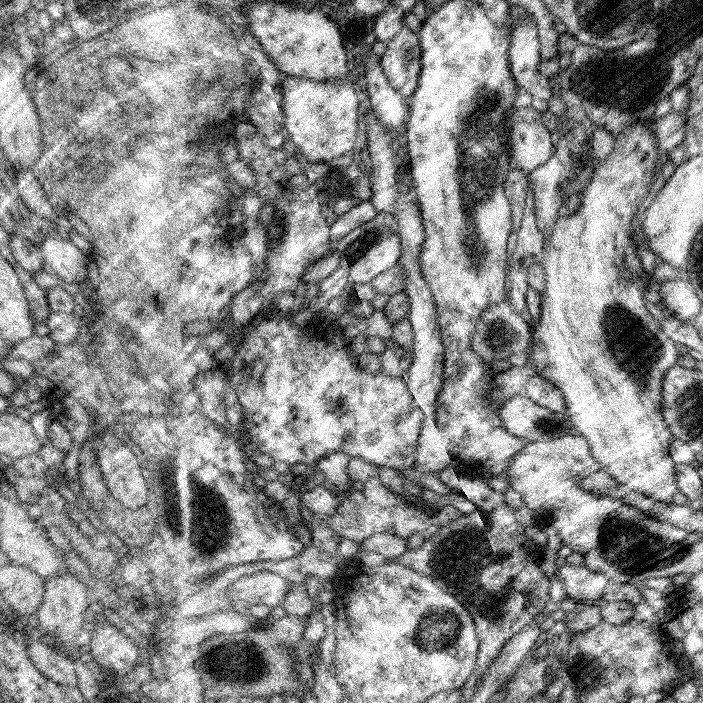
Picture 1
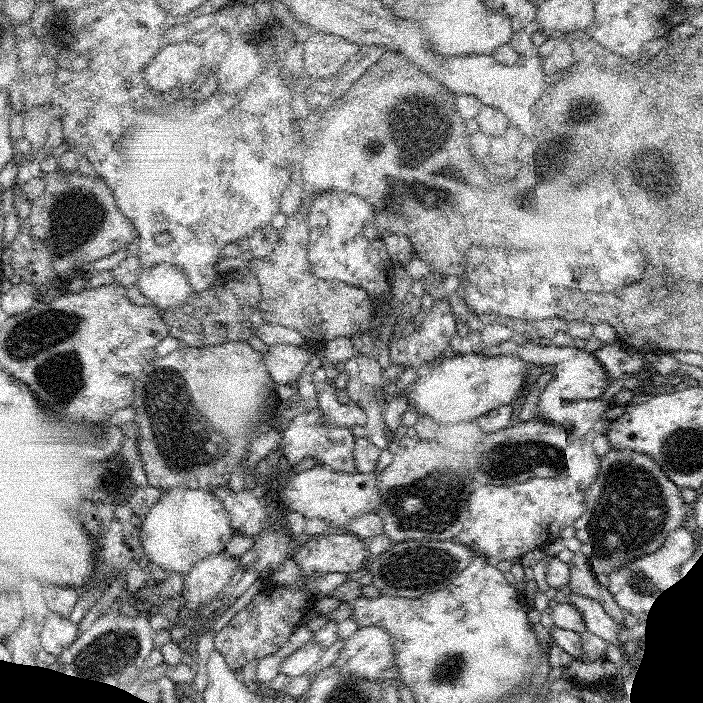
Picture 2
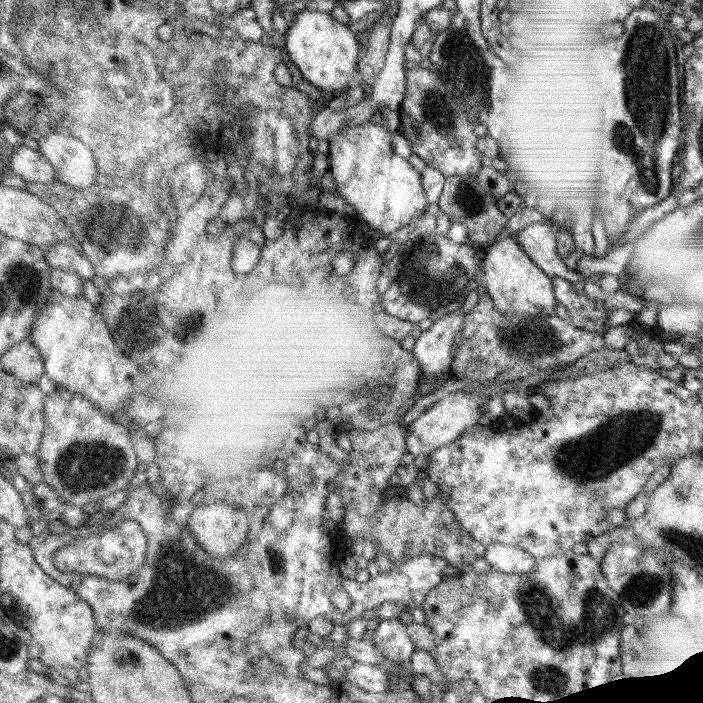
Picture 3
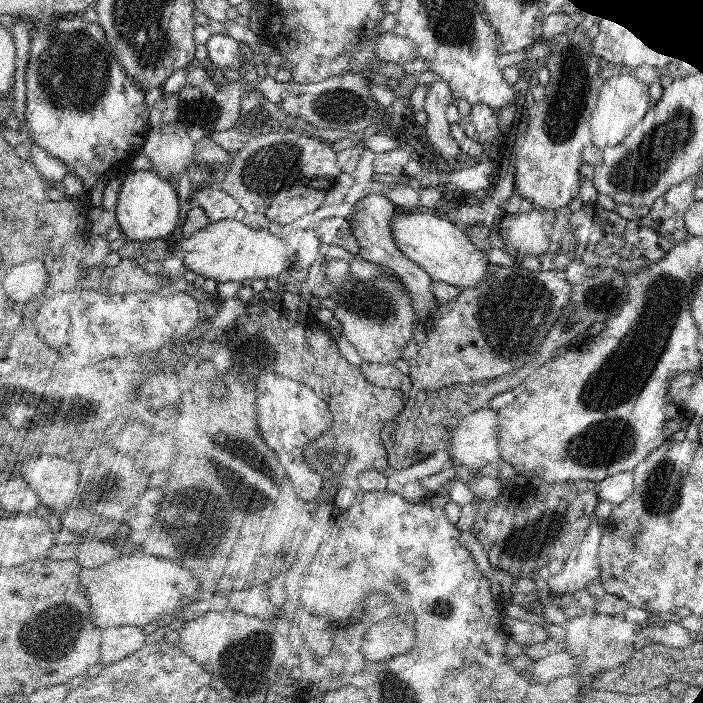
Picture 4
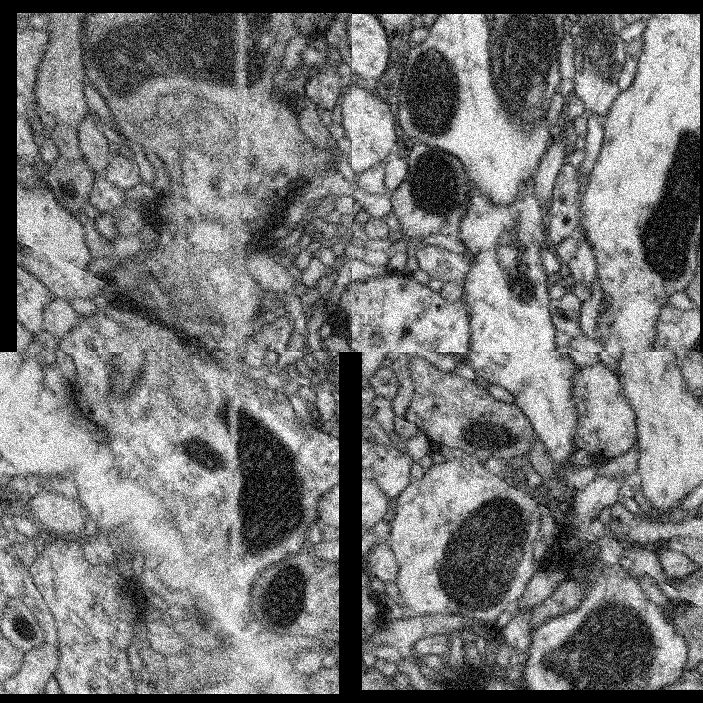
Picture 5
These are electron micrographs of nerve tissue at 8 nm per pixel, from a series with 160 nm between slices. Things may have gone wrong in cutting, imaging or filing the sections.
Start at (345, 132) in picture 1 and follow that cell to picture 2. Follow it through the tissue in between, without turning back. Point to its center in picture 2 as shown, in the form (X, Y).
(462, 391)

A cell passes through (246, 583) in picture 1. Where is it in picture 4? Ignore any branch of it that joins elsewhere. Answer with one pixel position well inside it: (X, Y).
(474, 445)

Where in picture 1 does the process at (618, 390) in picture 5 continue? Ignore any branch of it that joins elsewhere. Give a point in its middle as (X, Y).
(640, 550)

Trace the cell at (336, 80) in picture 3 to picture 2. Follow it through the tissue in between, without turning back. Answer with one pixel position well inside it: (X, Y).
(569, 375)

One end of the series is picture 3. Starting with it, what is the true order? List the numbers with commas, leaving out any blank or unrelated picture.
3, 4, 2, 5, 1

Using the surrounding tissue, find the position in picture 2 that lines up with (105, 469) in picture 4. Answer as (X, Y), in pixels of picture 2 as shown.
(509, 141)

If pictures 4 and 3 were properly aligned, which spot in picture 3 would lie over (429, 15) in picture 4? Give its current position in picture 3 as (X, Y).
(635, 72)

